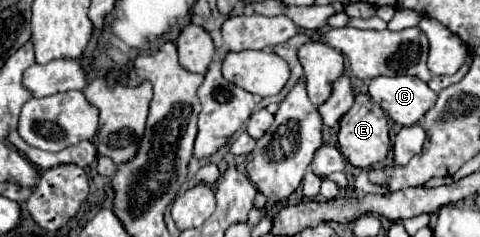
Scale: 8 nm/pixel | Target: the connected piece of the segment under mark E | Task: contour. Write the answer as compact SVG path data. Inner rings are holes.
M357 94L353 108L345 118L341 120L337 138L339 138L339 150L347 158L347 162L355 168L371 168L379 162L383 162L391 150L391 140L387 134L387 120L385 112L365 94Z

